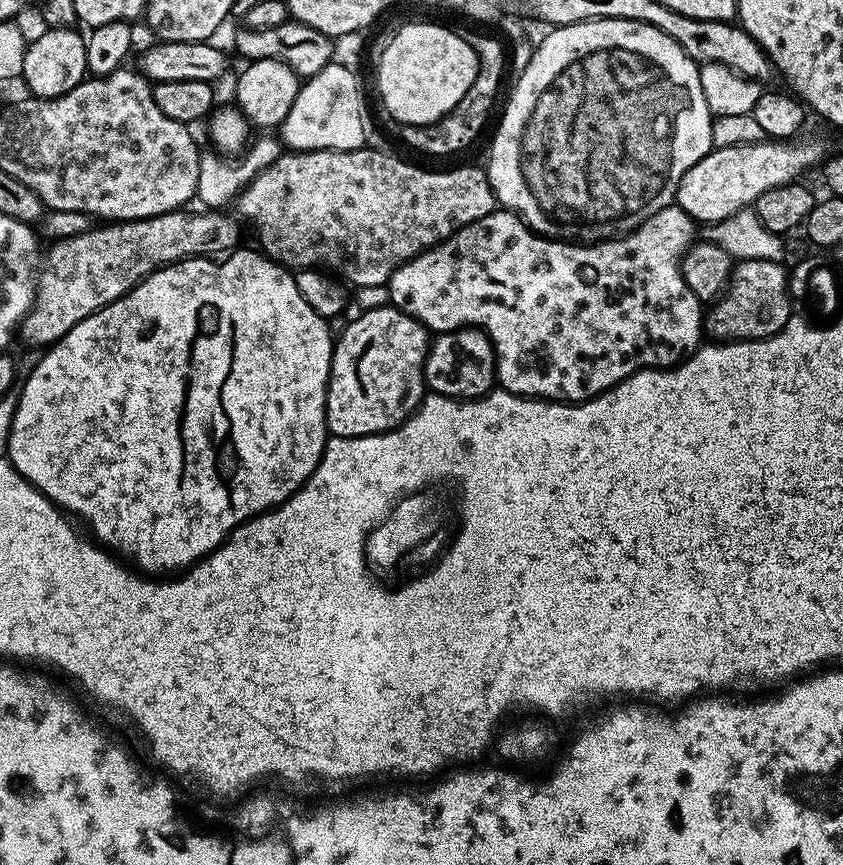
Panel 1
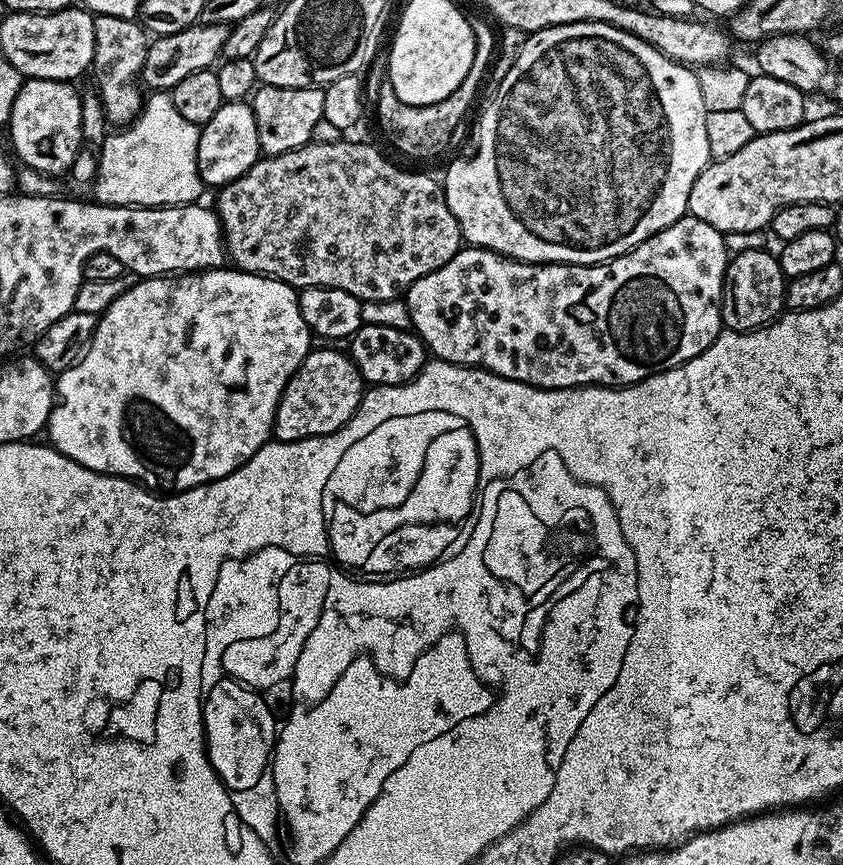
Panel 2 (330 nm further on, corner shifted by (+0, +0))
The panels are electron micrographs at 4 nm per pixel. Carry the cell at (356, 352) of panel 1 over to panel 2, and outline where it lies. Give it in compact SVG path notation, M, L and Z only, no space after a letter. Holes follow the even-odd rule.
M339 347L309 351L299 370L288 380L276 407L274 436L278 440L305 440L311 436L328 436L336 432L358 410L366 391L364 379L351 355L339 352Z

